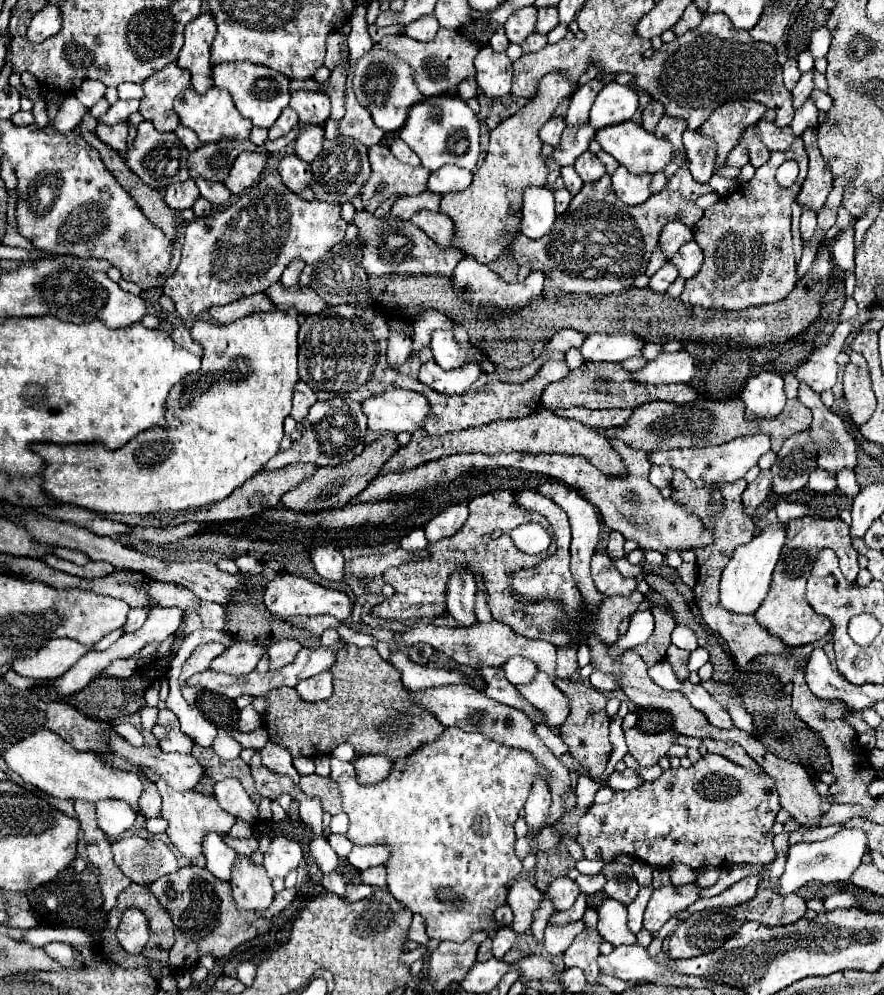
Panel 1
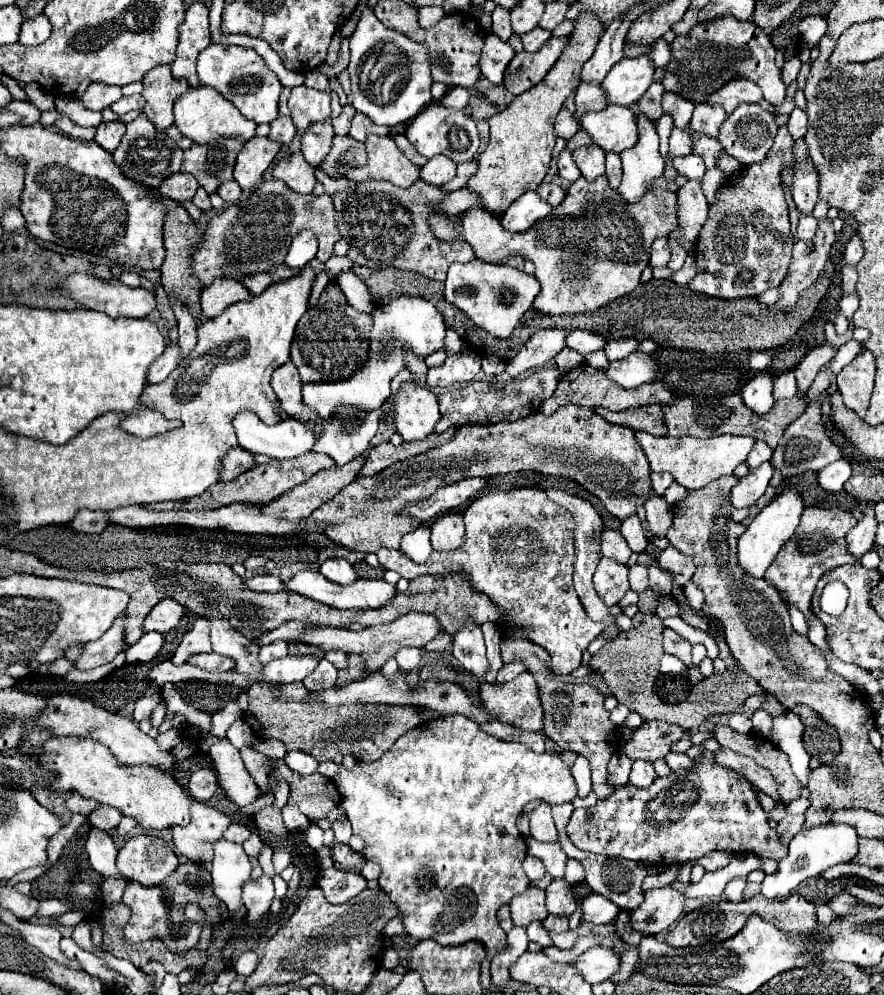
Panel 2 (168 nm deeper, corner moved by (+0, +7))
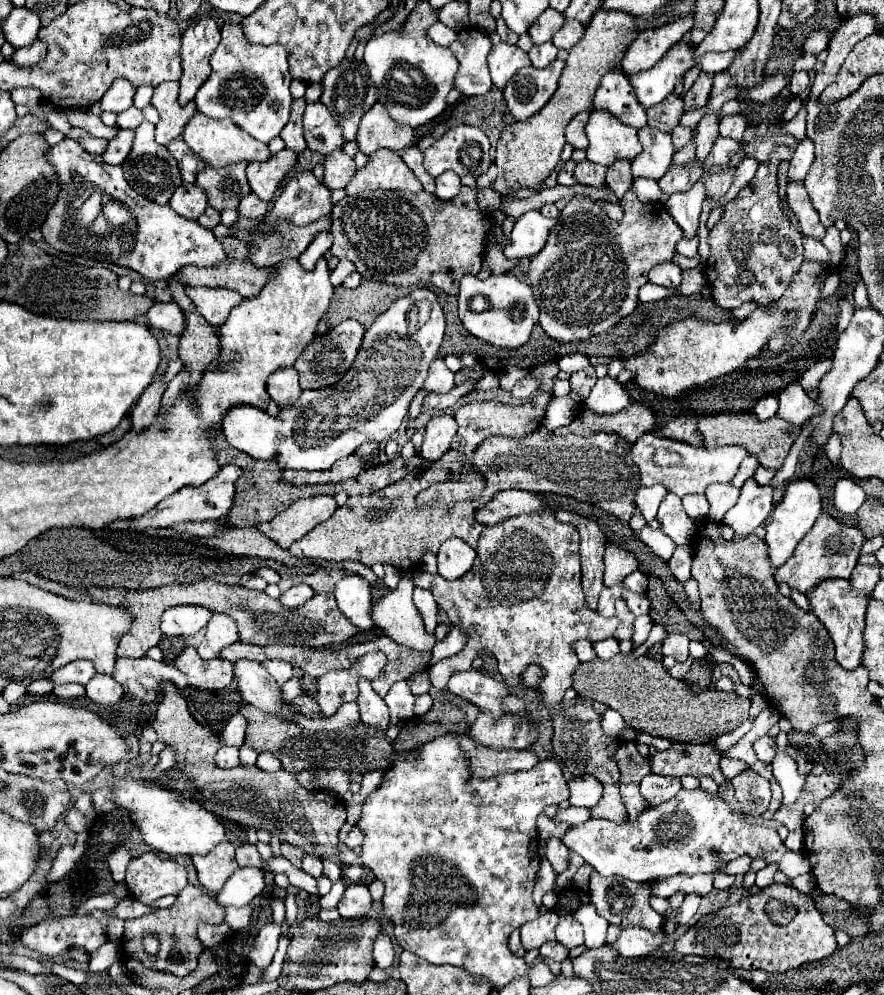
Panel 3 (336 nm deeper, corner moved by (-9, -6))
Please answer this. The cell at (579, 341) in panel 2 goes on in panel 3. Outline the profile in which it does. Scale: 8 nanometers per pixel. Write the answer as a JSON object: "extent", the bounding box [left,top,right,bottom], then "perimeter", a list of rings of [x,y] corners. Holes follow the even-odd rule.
{"extent":[558,354,590,374],"perimeter":[[[566,354],[566,356],[562,356],[562,358],[558,360],[560,370],[564,370],[564,372],[568,372],[568,374],[574,374],[574,372],[586,368],[588,364],[590,364],[590,360],[588,360],[584,354]]]}

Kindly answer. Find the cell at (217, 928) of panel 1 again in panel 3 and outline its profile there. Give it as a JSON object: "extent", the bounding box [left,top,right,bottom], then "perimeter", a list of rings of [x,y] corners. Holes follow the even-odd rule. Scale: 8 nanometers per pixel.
{"extent":[122,884,224,976],"perimeter":[[[188,884],[178,894],[178,900],[174,902],[174,906],[162,908],[162,910],[152,910],[146,916],[140,916],[140,918],[134,918],[134,920],[126,920],[122,948],[132,958],[140,960],[146,968],[152,968],[152,970],[158,970],[158,972],[170,972],[174,976],[188,976],[196,968],[196,960],[198,960],[198,956],[202,952],[202,944],[200,944],[198,934],[196,934],[198,926],[208,924],[208,922],[216,922],[218,924],[222,920],[224,920],[224,908],[216,904],[216,898],[206,894],[206,890],[202,886]],[[146,930],[154,932],[160,938],[160,952],[156,956],[148,956],[142,950],[142,936],[144,936]]]}

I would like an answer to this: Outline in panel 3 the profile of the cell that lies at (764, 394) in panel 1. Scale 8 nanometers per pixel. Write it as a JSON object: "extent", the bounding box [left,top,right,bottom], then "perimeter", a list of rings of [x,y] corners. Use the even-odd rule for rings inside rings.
{"extent":[752,396,778,420],"perimeter":[[[764,396],[764,398],[760,398],[760,400],[756,402],[756,406],[752,408],[752,412],[754,412],[754,416],[758,416],[758,420],[768,420],[768,418],[772,418],[772,416],[776,414],[776,410],[778,410],[778,400],[776,400],[774,396]]]}

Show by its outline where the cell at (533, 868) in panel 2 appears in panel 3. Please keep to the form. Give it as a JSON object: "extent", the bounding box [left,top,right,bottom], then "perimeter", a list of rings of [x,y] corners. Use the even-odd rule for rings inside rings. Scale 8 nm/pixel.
{"extent":[532,858,556,906],"perimeter":[[[544,858],[544,860],[540,862],[540,870],[538,870],[538,878],[536,878],[534,894],[532,894],[536,906],[542,906],[542,896],[544,896],[546,892],[552,892],[554,880],[556,880],[556,872],[552,870],[550,862]]]}

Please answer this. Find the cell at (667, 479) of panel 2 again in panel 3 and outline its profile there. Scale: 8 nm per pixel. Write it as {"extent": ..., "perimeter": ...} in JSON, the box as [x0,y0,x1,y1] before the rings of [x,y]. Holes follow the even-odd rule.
{"extent":[656,494,696,544],"perimeter":[[[668,494],[656,514],[656,520],[660,522],[660,530],[670,536],[676,544],[692,544],[696,536],[694,522],[684,512],[682,502],[676,494]]]}

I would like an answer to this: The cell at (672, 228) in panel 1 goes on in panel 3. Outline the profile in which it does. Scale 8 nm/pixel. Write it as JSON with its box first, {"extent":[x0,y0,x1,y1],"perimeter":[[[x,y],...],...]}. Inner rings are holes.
{"extent":[648,262,682,288],"perimeter":[[[662,262],[654,266],[654,270],[648,274],[648,282],[666,288],[676,288],[682,282],[682,270],[674,262]]]}

